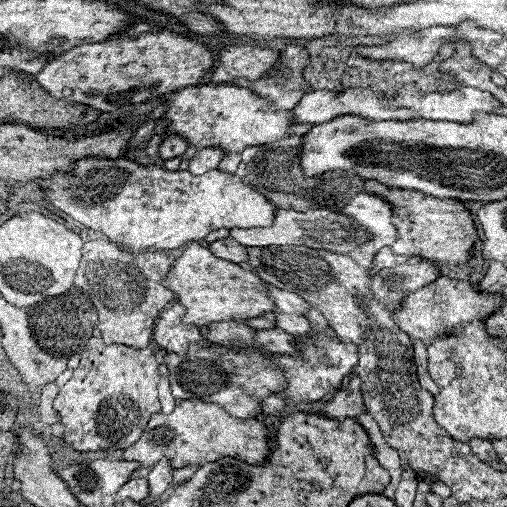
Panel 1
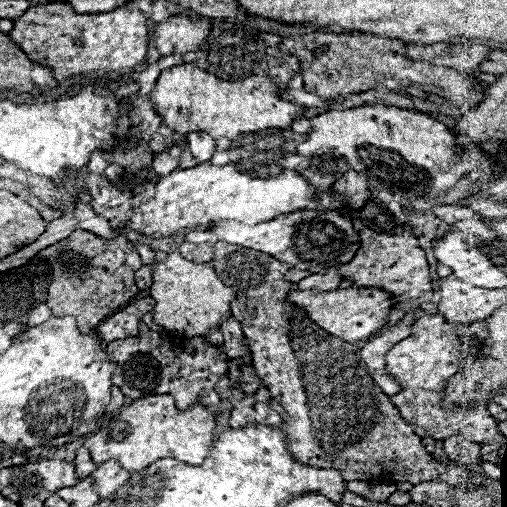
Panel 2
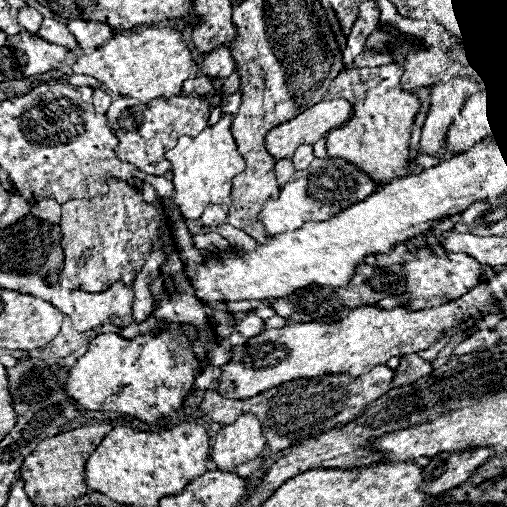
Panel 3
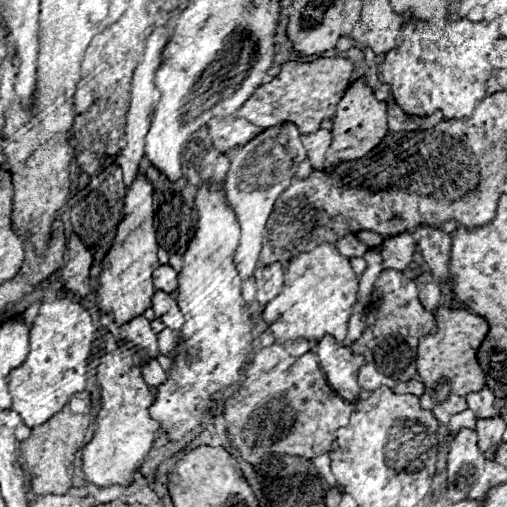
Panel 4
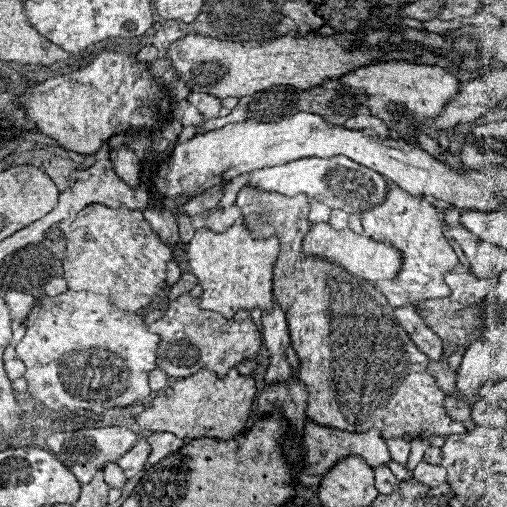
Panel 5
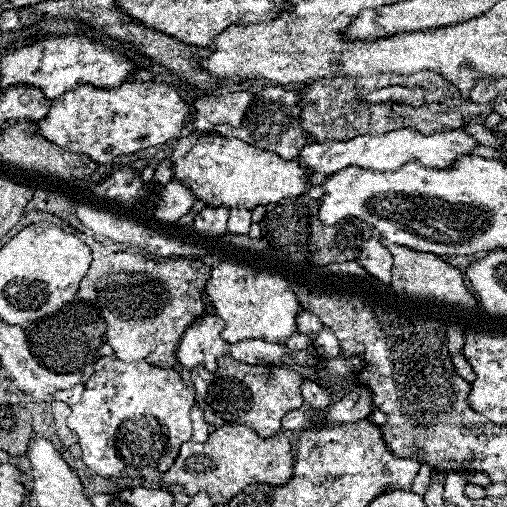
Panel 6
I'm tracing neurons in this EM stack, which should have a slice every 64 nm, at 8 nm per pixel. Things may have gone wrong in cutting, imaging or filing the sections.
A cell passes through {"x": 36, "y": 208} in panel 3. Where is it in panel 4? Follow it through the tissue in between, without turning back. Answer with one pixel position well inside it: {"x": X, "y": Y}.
{"x": 323, "y": 466}

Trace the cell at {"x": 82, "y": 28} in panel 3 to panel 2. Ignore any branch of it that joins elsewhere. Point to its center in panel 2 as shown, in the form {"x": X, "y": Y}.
{"x": 107, "y": 477}

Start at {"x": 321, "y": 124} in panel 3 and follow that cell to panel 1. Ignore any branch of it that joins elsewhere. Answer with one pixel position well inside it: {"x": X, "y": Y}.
{"x": 443, "y": 306}

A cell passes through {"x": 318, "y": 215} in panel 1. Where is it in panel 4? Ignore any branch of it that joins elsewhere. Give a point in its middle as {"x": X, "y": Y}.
{"x": 264, "y": 167}

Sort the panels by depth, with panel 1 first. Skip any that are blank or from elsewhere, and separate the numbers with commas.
1, 6, 4, 2, 5, 3

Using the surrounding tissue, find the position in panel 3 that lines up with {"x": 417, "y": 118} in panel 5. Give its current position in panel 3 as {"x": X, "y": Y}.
{"x": 440, "y": 251}

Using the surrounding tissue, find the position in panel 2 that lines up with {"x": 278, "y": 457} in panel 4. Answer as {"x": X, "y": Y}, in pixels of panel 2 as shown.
{"x": 44, "y": 276}

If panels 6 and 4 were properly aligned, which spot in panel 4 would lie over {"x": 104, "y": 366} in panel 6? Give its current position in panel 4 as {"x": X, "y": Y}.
{"x": 335, "y": 468}

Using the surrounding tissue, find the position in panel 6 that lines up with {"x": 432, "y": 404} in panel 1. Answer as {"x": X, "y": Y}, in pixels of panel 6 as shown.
{"x": 466, "y": 389}

